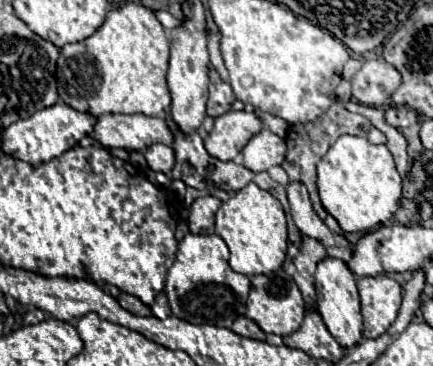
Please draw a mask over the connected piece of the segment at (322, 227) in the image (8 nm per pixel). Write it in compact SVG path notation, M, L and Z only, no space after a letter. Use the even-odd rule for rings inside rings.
M299 181L289 183L287 197L289 197L289 205L291 205L291 217L303 235L309 235L313 239L321 239L321 243L325 243L327 247L339 245L339 247L345 247L347 251L351 249L349 241L343 235L331 233L327 229L327 225L317 217L317 213L311 207L311 201L309 201L307 187L303 183L299 183Z

